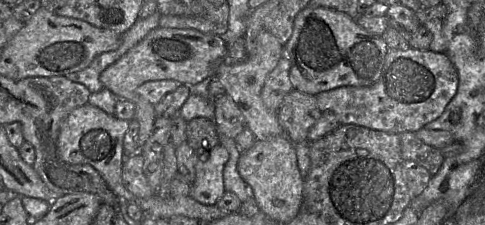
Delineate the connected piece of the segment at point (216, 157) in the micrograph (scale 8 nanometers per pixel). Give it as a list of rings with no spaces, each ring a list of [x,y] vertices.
[[[221,145],[196,155],[195,179],[190,186],[189,196],[207,206],[214,206],[225,194],[223,170],[229,152]]]

